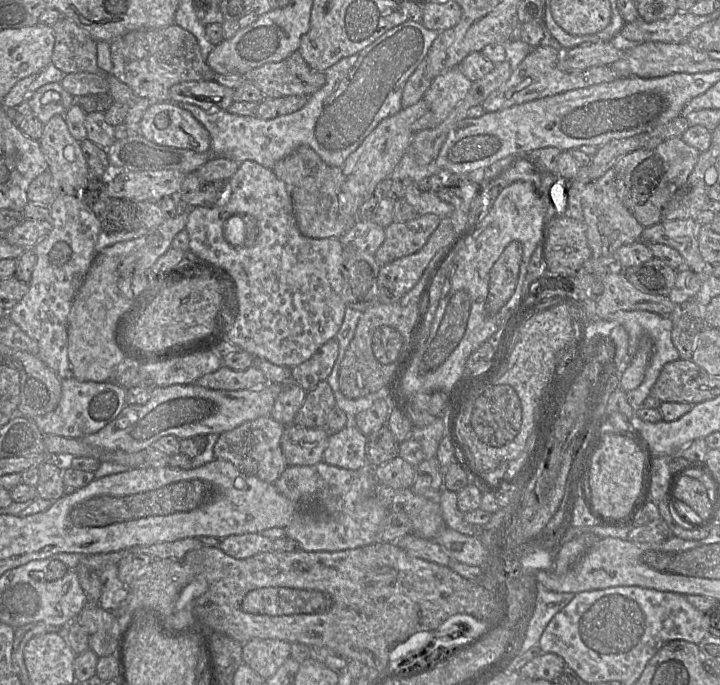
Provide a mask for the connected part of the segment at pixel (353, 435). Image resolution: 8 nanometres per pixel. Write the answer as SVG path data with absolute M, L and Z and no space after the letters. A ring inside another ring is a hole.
M347 425L337 433L329 435L323 461L349 470L366 469L367 436L356 425Z

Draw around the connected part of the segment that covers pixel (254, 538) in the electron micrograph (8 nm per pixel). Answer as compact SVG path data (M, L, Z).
M260 533L227 536L219 541L218 547L236 559L244 559L274 550L273 541Z

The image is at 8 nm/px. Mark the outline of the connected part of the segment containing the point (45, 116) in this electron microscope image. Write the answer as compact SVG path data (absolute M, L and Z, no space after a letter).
M49 83L31 93L26 103L44 125L56 115L63 116L75 104L75 98L60 83Z

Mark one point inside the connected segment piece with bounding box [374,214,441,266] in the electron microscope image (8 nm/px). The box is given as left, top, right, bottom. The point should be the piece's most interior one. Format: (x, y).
(401, 239)

